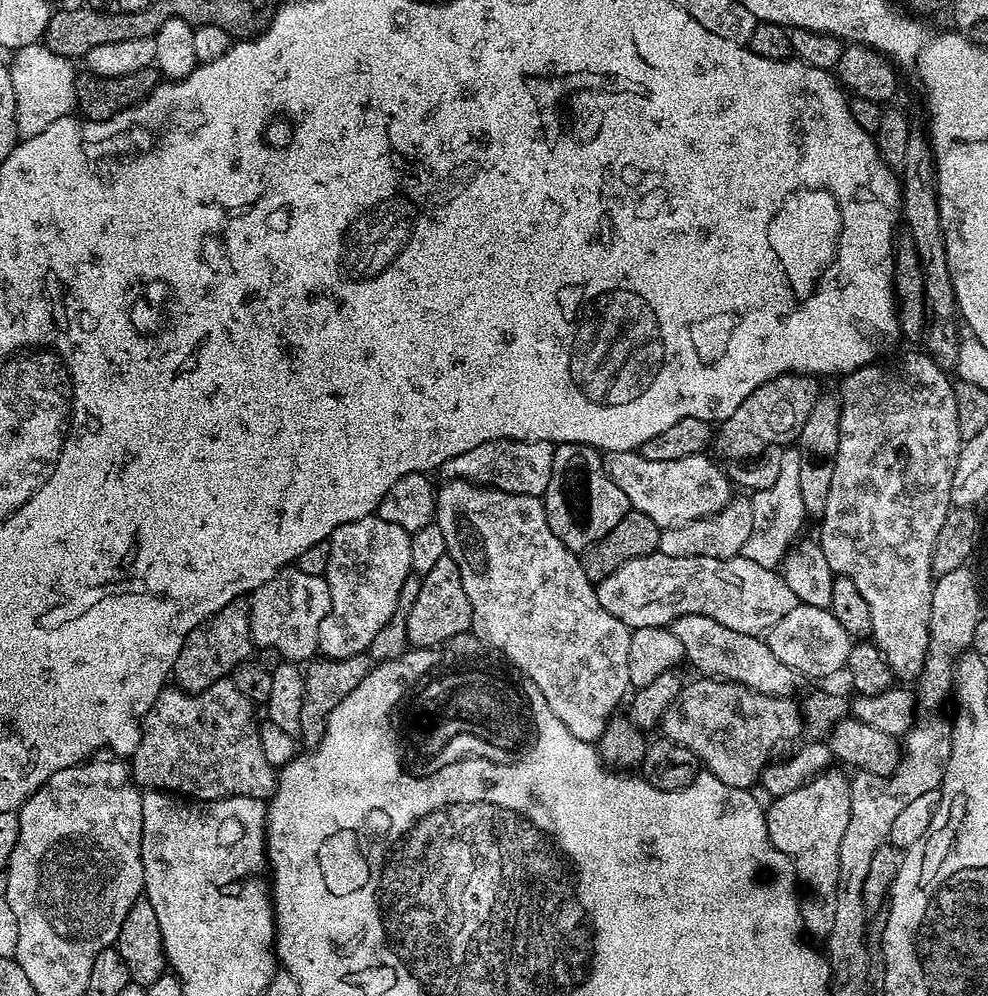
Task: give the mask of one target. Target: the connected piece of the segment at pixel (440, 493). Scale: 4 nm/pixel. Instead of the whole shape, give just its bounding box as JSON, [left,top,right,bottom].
[434,478,632,742]

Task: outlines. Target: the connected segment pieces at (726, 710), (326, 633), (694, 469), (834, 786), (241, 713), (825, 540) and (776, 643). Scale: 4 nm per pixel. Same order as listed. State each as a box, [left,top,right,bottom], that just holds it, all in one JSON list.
[[658,678,804,789],[318,514,413,660],[603,451,734,530],[766,770,852,938],[130,678,278,802],[818,354,962,682],[766,603,854,677]]

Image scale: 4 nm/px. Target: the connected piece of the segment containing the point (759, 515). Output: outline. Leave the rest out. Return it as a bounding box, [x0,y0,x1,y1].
[742,447,806,569]

